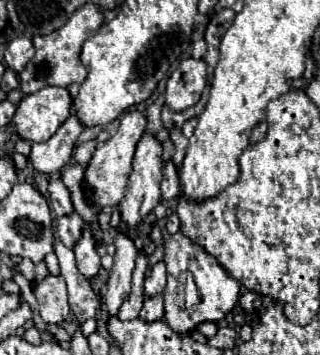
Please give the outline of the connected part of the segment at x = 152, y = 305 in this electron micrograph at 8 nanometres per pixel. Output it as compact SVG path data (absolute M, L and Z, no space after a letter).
M155 295L155 297L147 299L143 303L143 309L139 313L139 319L141 321L147 321L147 323L157 321L157 319L163 319L163 297L161 295Z

